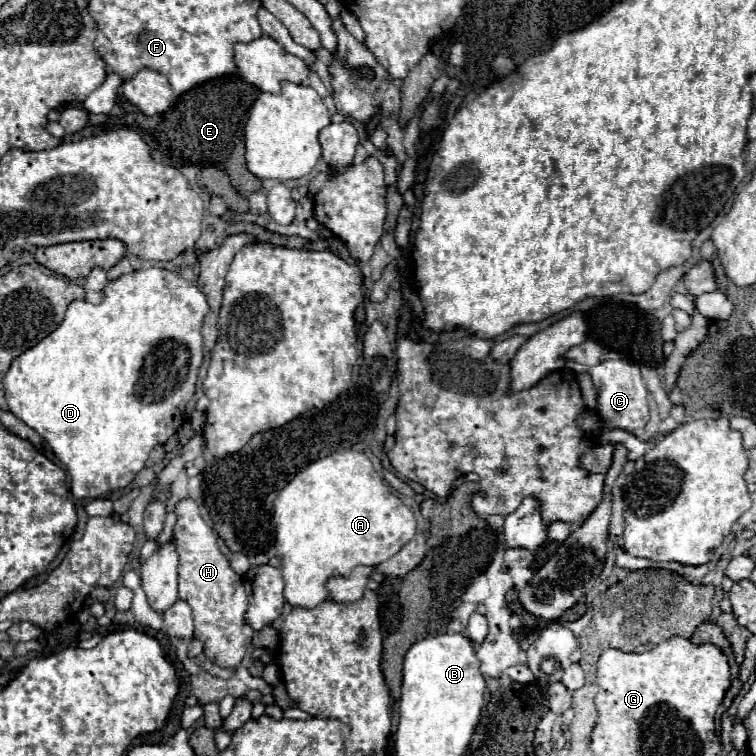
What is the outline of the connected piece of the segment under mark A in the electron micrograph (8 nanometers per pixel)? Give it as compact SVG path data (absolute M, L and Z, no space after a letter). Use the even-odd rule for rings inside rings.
M340 450L312 462L298 472L274 500L276 550L286 588L284 598L292 606L314 608L328 598L324 582L330 576L348 576L356 566L376 566L398 554L416 534L414 512L392 492L374 470L370 458L360 450Z

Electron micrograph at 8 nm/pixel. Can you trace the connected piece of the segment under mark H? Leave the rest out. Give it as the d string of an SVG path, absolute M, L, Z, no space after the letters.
M182 500L176 506L178 522L174 526L174 542L180 554L178 566L178 594L192 606L194 638L204 642L204 654L226 668L236 668L250 648L252 628L244 622L248 606L242 578L230 568L230 562L218 548L216 532L202 520L194 500Z

